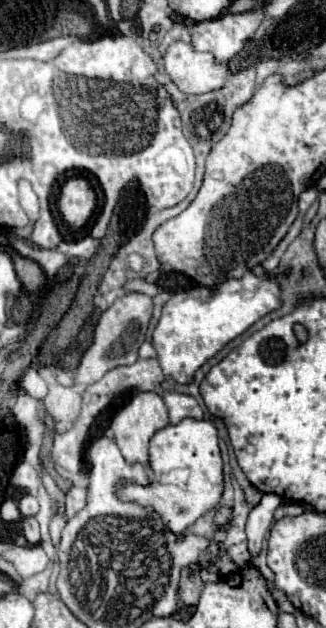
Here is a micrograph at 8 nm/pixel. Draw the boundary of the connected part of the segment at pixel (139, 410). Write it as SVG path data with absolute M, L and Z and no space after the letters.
M138 392L128 406L124 406L112 420L110 430L114 434L114 440L122 452L122 456L126 456L126 460L130 460L130 464L146 464L148 468L148 442L150 436L154 436L154 432L166 428L168 424L168 408L164 404L164 400L154 394L154 392Z

